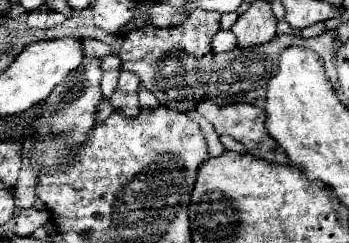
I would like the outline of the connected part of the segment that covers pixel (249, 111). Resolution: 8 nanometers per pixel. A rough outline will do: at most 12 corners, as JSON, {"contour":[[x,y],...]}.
{"contour":[[200,101],[196,111],[218,135],[244,143],[254,157],[288,163],[268,135],[264,111],[252,105],[216,107]]}

